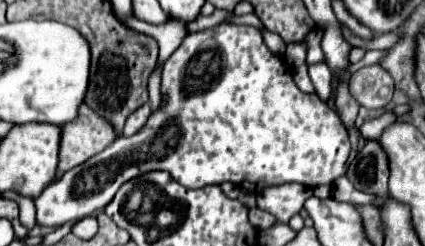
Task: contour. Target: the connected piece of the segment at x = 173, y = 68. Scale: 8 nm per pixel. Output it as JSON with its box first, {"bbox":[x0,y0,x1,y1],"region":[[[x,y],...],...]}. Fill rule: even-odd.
{"bbox":[34,22,348,226],"region":[[[224,22],[208,30],[192,32],[184,38],[184,42],[164,64],[162,106],[134,136],[120,136],[106,150],[54,180],[38,196],[38,202],[34,200],[36,224],[62,226],[66,222],[90,216],[92,212],[104,208],[126,180],[148,170],[168,170],[172,178],[186,188],[232,182],[260,194],[266,186],[286,182],[298,182],[310,188],[332,184],[346,172],[348,156],[348,132],[338,120],[336,112],[316,94],[298,90],[288,64],[270,54],[262,32],[254,26]]]}

